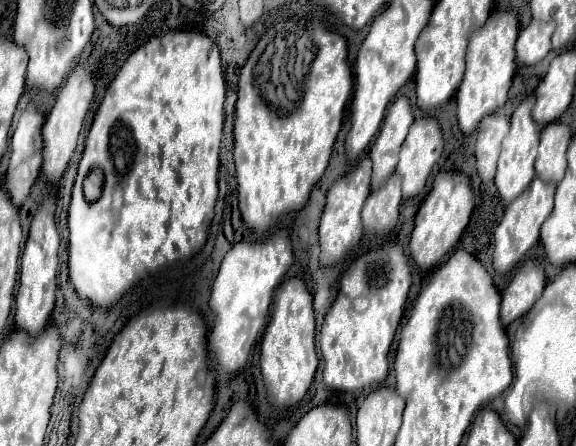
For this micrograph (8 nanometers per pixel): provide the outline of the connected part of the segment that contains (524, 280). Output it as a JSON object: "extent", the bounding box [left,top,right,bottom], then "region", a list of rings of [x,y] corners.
{"extent":[500,261,546,325],"region":[[[524,261],[516,269],[508,287],[502,291],[502,305],[500,305],[502,325],[510,325],[518,317],[526,315],[532,309],[532,303],[540,299],[544,285],[546,275],[542,265],[538,261]]]}

